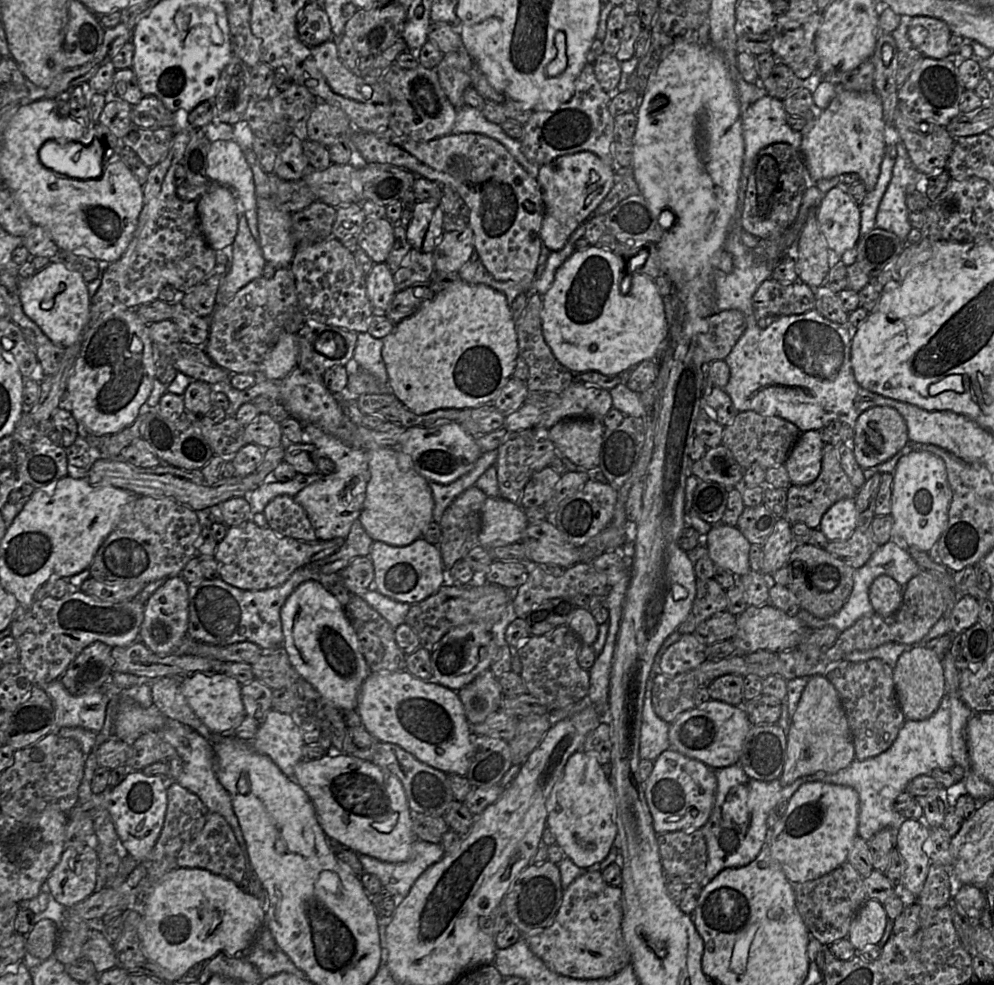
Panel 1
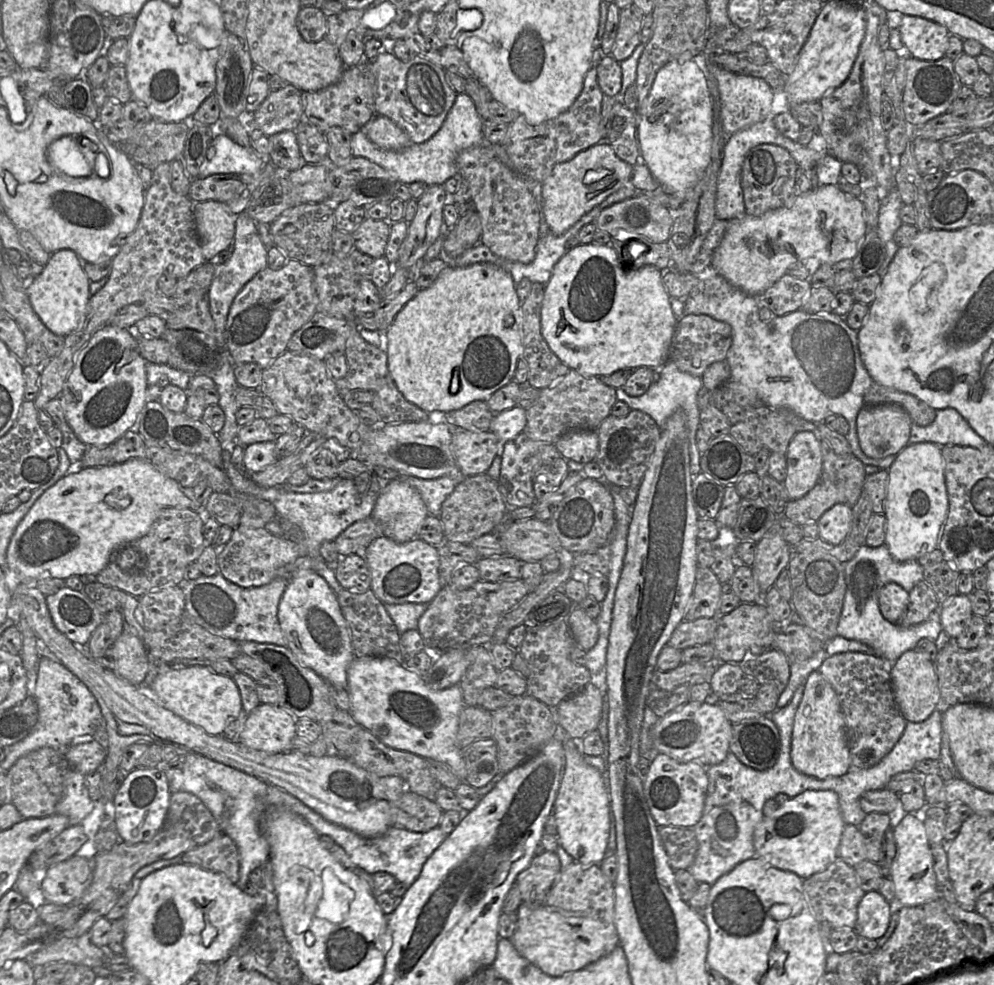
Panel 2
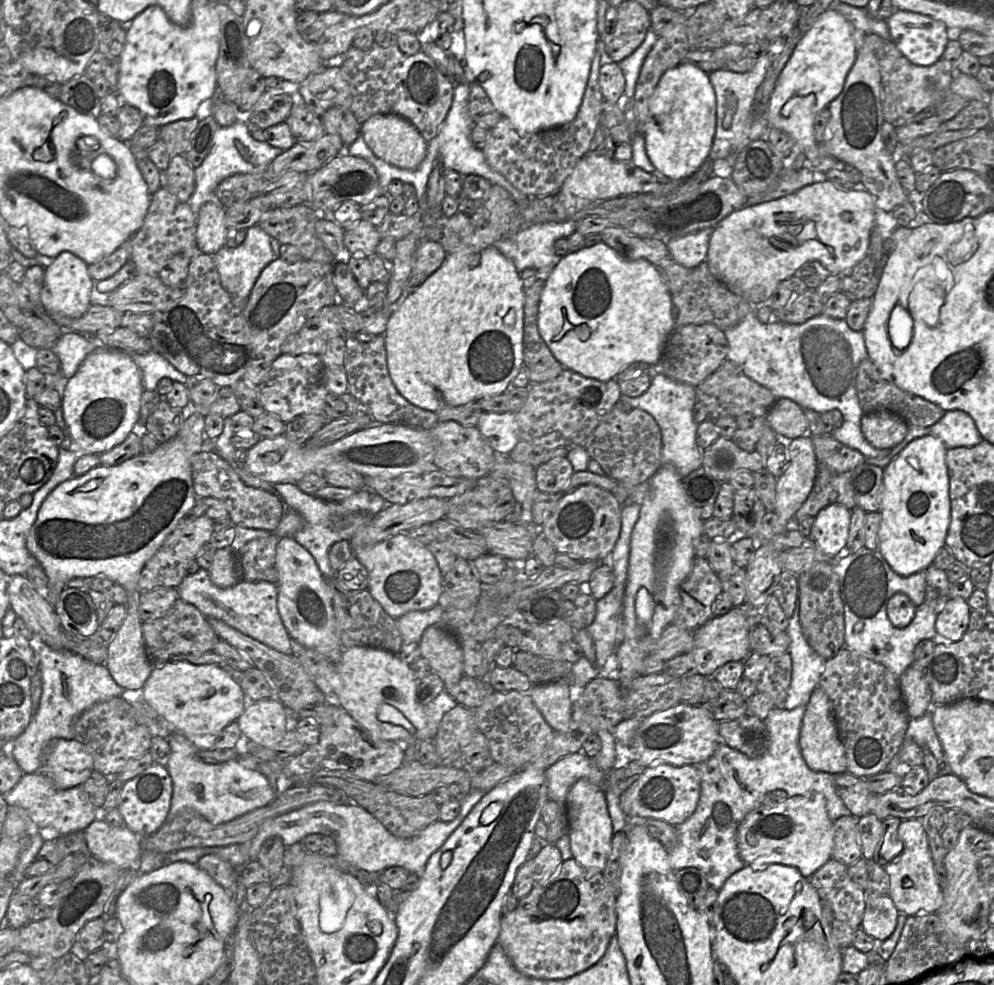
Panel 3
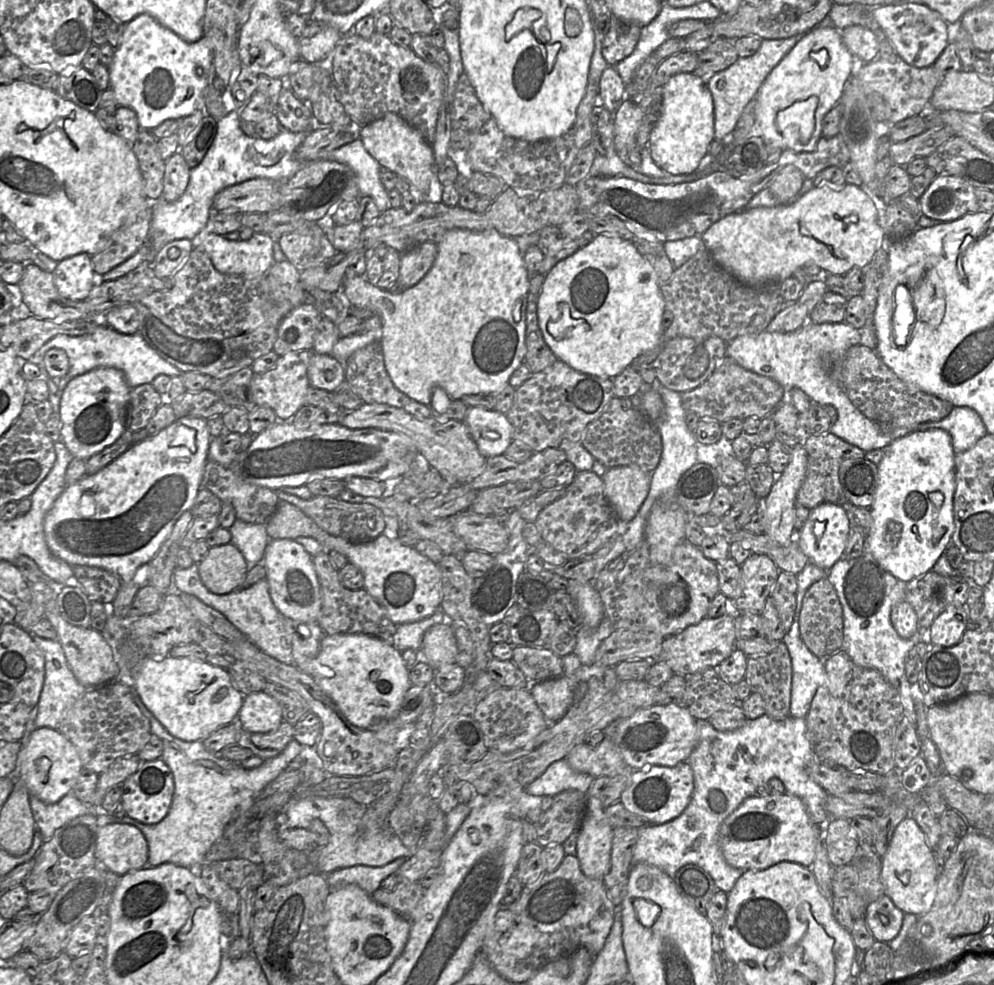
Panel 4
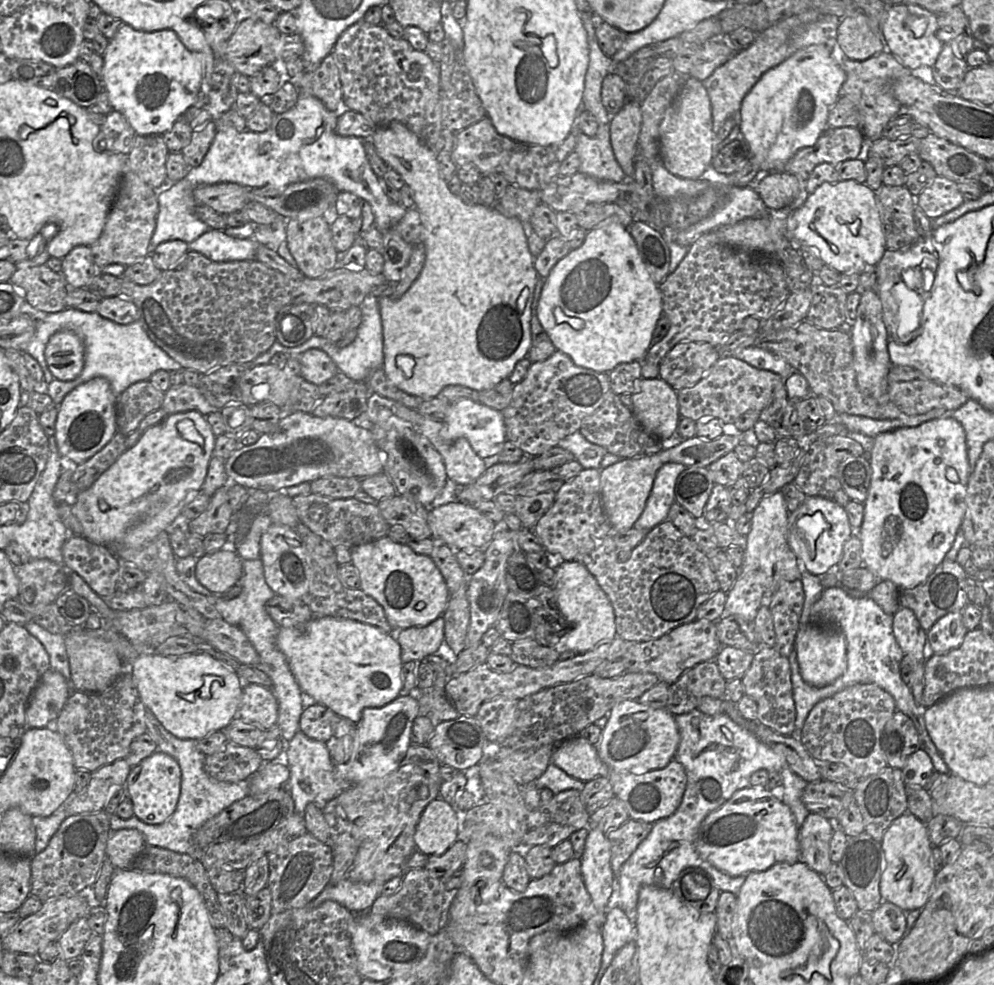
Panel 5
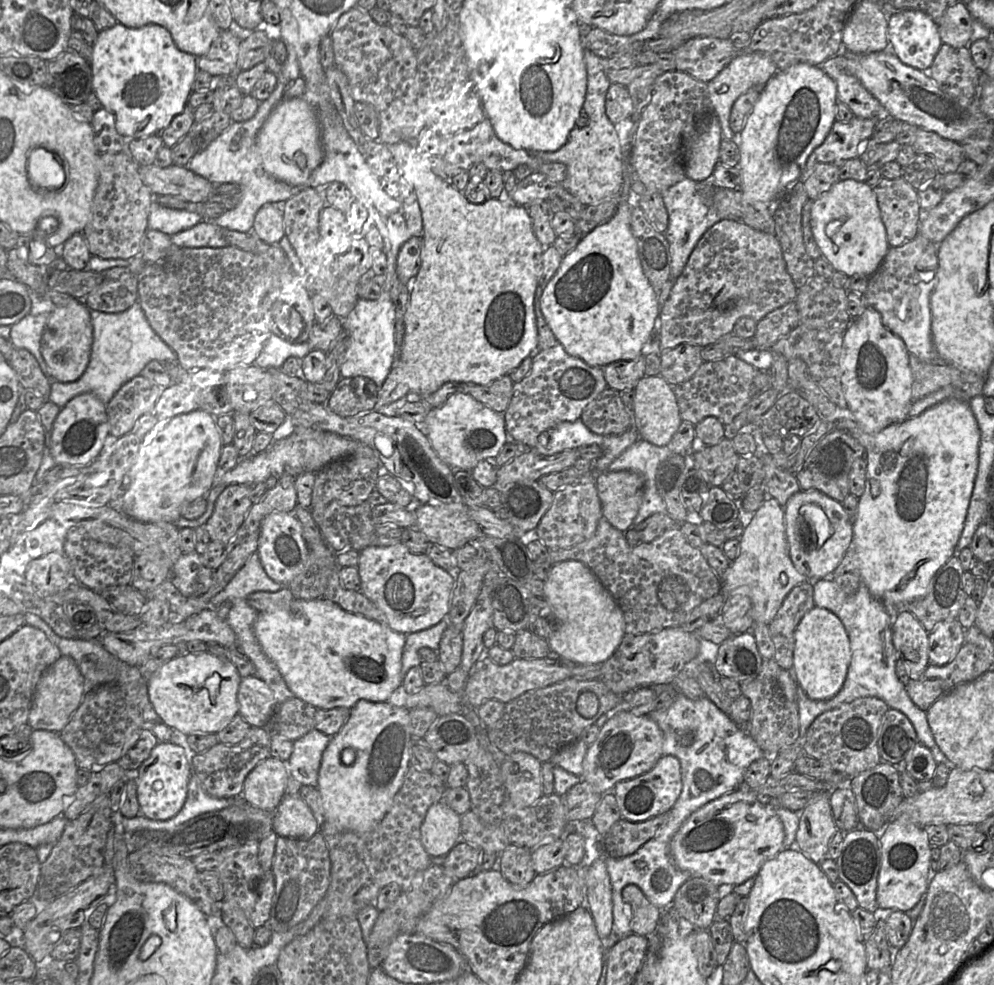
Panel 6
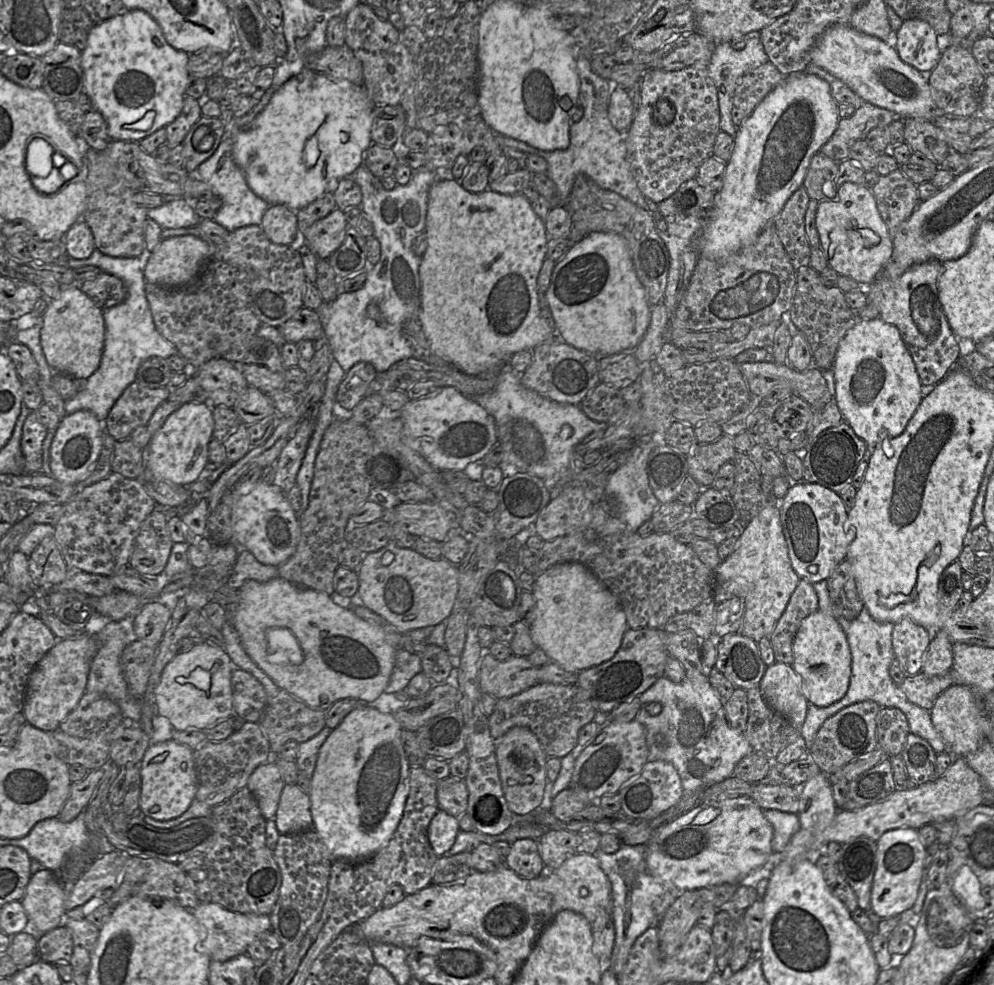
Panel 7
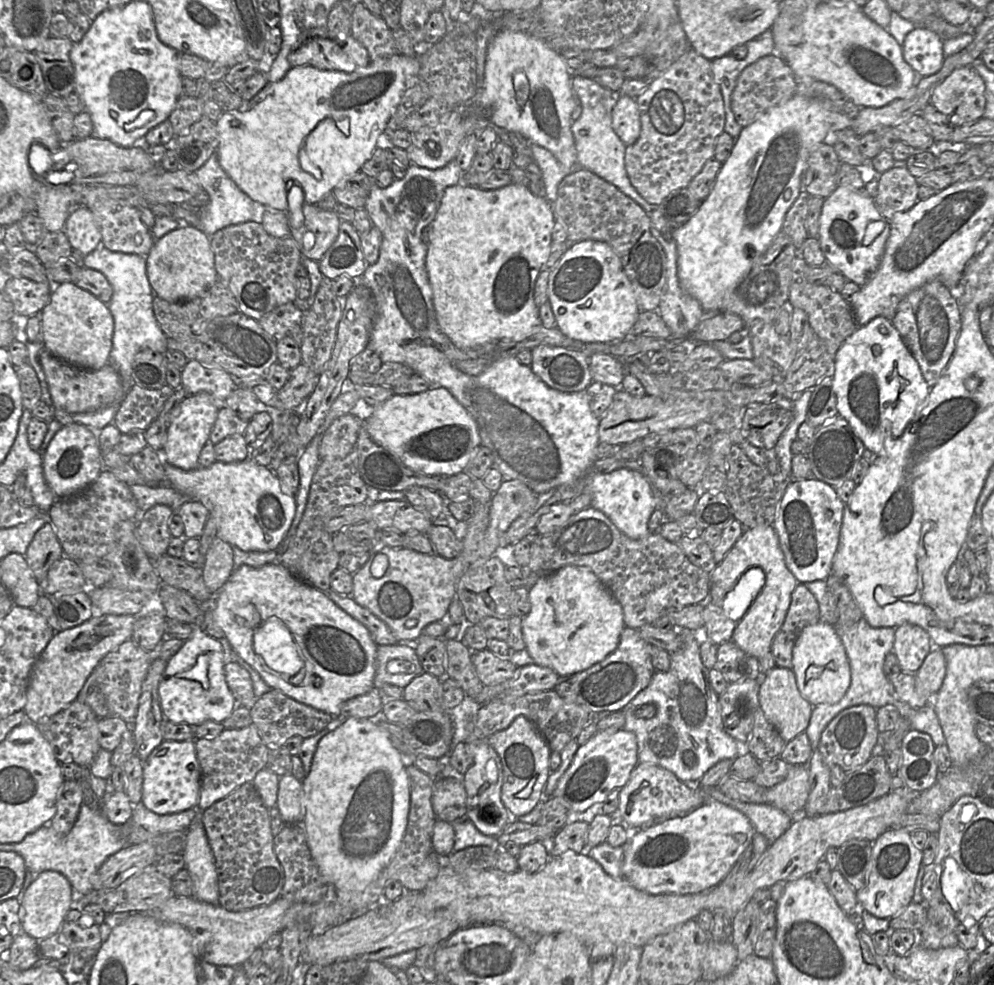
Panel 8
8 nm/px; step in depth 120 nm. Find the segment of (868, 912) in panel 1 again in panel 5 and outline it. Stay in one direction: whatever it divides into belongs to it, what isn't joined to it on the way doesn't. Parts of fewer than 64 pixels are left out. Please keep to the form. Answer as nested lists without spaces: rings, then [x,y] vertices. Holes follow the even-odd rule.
[[[883,901],[871,916],[875,933],[888,943],[897,945],[904,937],[907,913],[897,905]]]

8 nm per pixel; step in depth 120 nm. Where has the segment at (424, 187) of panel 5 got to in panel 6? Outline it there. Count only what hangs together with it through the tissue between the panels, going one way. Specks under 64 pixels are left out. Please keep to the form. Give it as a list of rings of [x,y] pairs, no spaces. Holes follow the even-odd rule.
[[[409,143],[388,144],[387,148],[416,195],[422,217],[422,250],[418,272],[409,287],[403,345],[378,390],[377,407],[411,392],[428,395],[449,381],[488,385],[508,375],[538,350],[534,296],[542,274],[544,251],[534,234],[527,207],[506,198],[472,203],[446,178],[431,170],[426,156],[432,154],[422,154],[416,144]]]

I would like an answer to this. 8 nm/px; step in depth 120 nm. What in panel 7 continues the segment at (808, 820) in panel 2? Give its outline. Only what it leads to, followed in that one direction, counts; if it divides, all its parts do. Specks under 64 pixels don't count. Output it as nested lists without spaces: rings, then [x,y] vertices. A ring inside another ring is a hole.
[[[739,796],[735,798],[727,798],[720,801],[705,802],[699,807],[695,807],[687,813],[679,816],[678,818],[666,823],[657,829],[652,839],[645,845],[646,853],[645,859],[651,874],[660,880],[675,897],[679,897],[681,893],[686,891],[693,891],[705,887],[721,885],[724,883],[745,885],[755,887],[756,883],[763,878],[769,877],[768,862],[773,855],[772,850],[773,828],[764,815],[764,810],[751,798],[747,796]]]

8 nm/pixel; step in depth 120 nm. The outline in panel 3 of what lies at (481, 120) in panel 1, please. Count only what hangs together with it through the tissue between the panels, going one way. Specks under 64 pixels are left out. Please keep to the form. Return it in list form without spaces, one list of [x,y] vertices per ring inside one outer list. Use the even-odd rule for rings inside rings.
[[[463,63],[462,68],[465,71],[466,83],[454,85],[453,99],[449,111],[442,122],[437,135],[428,142],[426,156],[416,169],[407,170],[386,163],[371,151],[361,136],[359,136],[349,147],[345,149],[344,152],[342,152],[351,156],[363,158],[374,166],[379,178],[382,195],[388,194],[388,187],[392,180],[397,179],[404,183],[409,183],[415,188],[416,197],[420,207],[419,211],[427,211],[429,209],[426,204],[428,180],[435,166],[441,164],[445,170],[454,170],[462,177],[471,174],[482,176],[492,185],[499,185],[508,191],[517,205],[518,202],[521,202],[521,195],[519,192],[511,185],[510,182],[507,181],[503,175],[494,171],[489,166],[482,150],[476,148],[471,141],[471,130],[474,124],[468,111],[468,99],[470,93],[470,84],[476,83],[476,80],[470,68],[467,67],[465,63]]]

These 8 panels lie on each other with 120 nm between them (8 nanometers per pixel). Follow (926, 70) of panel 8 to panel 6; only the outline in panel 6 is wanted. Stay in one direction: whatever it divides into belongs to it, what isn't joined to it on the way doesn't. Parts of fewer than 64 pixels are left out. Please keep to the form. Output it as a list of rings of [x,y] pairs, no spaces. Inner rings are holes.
[[[906,9],[890,15],[887,23],[891,52],[907,66],[920,71],[930,68],[943,44],[932,18],[924,12]]]

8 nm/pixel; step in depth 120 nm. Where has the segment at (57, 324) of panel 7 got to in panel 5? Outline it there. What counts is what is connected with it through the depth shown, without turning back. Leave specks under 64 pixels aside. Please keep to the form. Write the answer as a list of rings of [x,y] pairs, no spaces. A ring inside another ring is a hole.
[[[62,330],[51,336],[44,357],[54,379],[71,381],[77,378],[83,369],[85,348],[77,334]]]

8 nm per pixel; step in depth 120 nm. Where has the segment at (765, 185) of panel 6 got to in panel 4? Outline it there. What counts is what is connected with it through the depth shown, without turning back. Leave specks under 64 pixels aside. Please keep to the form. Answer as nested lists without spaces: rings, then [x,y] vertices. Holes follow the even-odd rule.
[[[817,26],[804,34],[793,49],[769,73],[755,97],[754,135],[763,138],[765,144],[771,144],[782,150],[813,152],[822,137],[824,116],[841,99],[845,84],[859,64],[845,46],[841,31],[832,26]]]

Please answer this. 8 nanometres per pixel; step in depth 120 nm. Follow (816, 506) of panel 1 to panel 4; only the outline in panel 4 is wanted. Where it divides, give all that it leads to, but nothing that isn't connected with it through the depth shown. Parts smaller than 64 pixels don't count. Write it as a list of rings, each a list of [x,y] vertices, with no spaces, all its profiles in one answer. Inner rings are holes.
[[[827,432],[803,436],[801,444],[807,452],[807,466],[804,480],[798,490],[796,501],[812,509],[821,503],[830,502],[841,506],[845,511],[854,506],[846,497],[839,480],[839,468],[846,459],[864,458],[865,451],[838,436]]]

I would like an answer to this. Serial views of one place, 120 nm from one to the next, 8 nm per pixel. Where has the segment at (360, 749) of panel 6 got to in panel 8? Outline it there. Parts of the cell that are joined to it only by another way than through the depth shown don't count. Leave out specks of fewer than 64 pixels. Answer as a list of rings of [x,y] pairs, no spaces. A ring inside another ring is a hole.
[[[349,717],[335,730],[326,734],[318,743],[310,772],[301,781],[303,787],[304,828],[311,855],[327,882],[338,889],[361,891],[389,864],[404,837],[410,810],[409,777],[400,752],[393,746],[389,733],[370,719]]]

